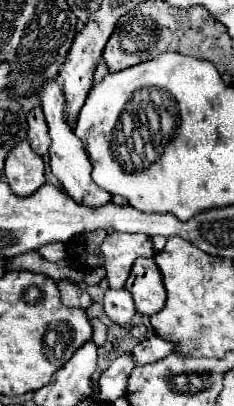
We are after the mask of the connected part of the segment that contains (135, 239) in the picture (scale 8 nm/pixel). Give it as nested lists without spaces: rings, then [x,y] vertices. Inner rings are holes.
[[[114,232],[106,236],[101,244],[101,252],[105,256],[103,268],[107,270],[109,286],[123,288],[133,262],[139,256],[153,256],[152,239],[141,233]]]

